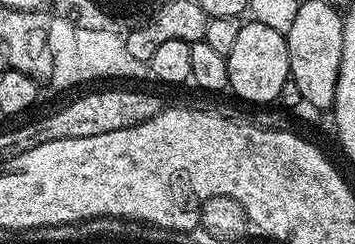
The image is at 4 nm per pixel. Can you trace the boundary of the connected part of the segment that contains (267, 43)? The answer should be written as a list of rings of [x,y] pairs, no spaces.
[[[254,19],[248,20],[241,27],[233,43],[233,51],[227,53],[229,67],[229,89],[243,101],[252,101],[255,105],[267,105],[279,101],[281,87],[290,78],[289,51],[287,38],[282,33],[265,27],[265,23]]]

